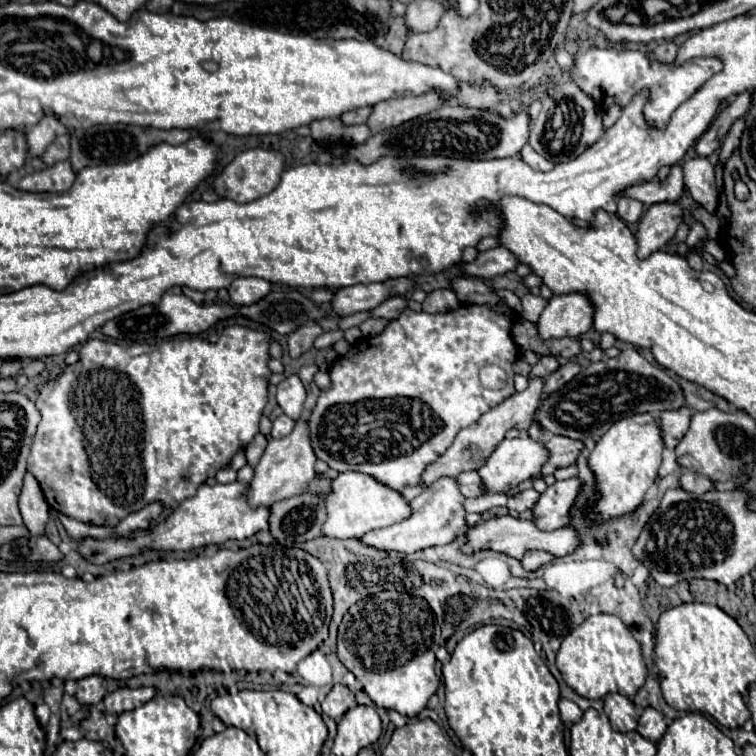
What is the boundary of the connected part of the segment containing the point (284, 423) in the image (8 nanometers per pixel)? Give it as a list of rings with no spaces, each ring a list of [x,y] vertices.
[[[281,415],[273,421],[273,431],[271,431],[271,437],[273,439],[279,439],[279,437],[287,437],[295,427],[295,421],[287,415]]]

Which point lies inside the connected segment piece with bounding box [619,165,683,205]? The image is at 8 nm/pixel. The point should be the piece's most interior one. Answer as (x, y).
(655, 191)

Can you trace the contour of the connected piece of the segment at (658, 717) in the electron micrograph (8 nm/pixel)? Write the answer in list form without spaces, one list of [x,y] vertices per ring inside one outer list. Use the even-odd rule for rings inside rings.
[[[647,707],[643,711],[643,715],[639,717],[637,733],[641,733],[645,739],[657,743],[665,735],[665,731],[667,731],[667,721],[665,721],[663,713],[653,707]]]

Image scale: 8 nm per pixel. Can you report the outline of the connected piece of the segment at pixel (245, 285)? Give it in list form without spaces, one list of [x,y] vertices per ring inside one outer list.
[[[239,277],[229,287],[229,299],[235,305],[251,305],[259,301],[263,295],[267,295],[269,289],[271,289],[271,283],[267,283],[265,279]]]

